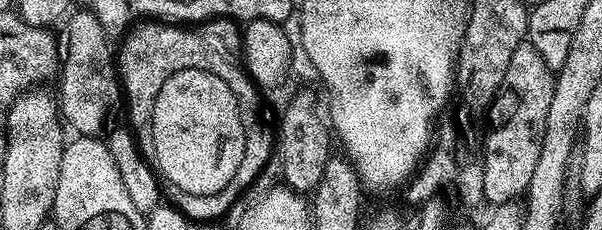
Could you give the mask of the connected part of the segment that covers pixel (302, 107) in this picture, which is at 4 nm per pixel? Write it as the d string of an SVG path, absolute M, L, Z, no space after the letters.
M307 92L297 93L288 102L277 127L277 153L284 170L282 183L300 194L314 193L315 187L321 182L321 174L325 174L327 161L333 155L331 140L333 144L328 121L319 117L314 98Z

